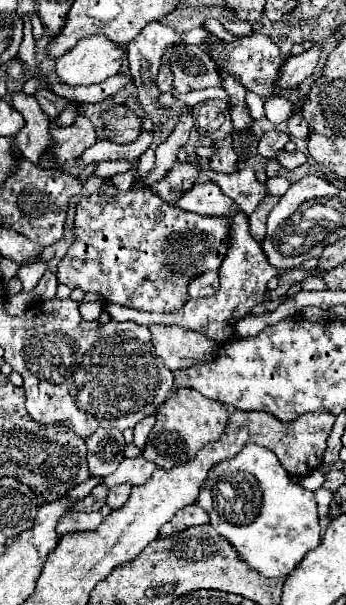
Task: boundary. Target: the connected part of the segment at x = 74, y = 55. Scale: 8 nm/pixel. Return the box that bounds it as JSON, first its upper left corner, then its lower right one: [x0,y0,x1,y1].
[56,35,122,85]

